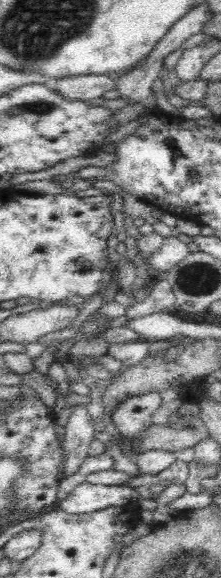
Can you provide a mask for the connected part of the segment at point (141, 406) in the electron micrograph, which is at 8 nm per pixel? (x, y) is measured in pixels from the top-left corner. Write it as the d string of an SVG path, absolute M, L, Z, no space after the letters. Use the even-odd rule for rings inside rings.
M160 394L129 395L121 399L109 413L109 421L117 429L121 454L136 463L141 455L141 439L151 429L153 414L159 409Z

